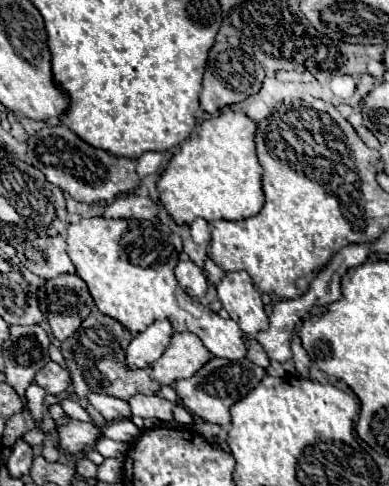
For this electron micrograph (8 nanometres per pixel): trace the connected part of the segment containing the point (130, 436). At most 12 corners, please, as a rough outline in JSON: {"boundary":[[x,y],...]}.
{"boundary":[[131,421],[109,423],[105,437],[133,443],[141,430]]}

